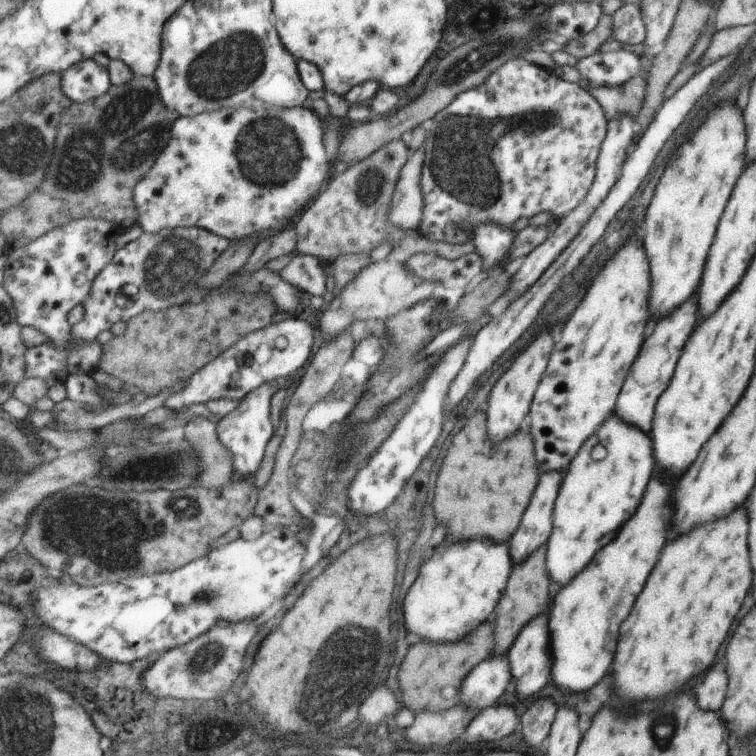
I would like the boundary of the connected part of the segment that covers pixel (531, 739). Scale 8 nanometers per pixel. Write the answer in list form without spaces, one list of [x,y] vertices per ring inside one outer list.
[[[541,697],[536,701],[528,703],[526,711],[521,715],[522,734],[523,738],[530,746],[539,748],[541,744],[546,744],[548,733],[552,726],[552,720],[554,720],[556,712],[556,702],[551,697]]]

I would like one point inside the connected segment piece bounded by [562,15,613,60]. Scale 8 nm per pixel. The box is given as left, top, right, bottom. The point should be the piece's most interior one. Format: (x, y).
(587, 44)

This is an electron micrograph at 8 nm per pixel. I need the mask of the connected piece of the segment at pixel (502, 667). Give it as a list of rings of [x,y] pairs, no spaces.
[[[507,653],[506,656],[490,655],[480,665],[476,665],[474,672],[463,682],[460,703],[477,712],[496,705],[512,680]]]

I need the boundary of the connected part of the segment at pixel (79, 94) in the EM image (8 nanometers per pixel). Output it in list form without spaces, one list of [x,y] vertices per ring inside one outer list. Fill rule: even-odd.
[[[88,59],[63,73],[63,89],[73,103],[87,103],[103,97],[112,88],[109,67]]]

